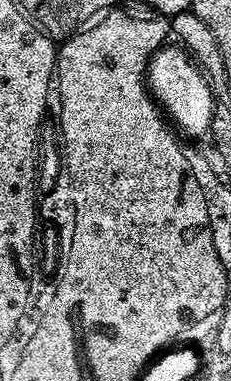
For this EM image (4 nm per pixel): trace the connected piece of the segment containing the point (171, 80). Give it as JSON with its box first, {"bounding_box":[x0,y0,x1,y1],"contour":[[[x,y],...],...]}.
{"bounding_box":[145,46,215,136],"contour":[[[160,46],[148,62],[145,76],[148,88],[168,120],[184,136],[185,134],[206,136],[211,130],[211,120],[215,113],[212,84],[208,76],[200,70],[195,60],[183,50],[182,46],[167,46]]]}

